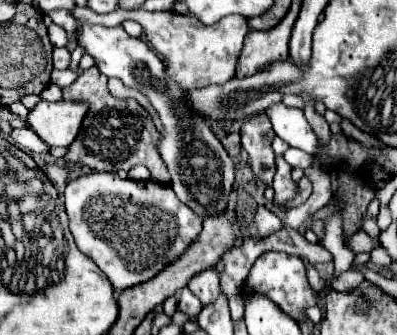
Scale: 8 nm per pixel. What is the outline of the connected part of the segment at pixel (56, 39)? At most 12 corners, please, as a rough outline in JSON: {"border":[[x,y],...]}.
{"border":[[49,25],[49,39],[55,47],[65,47],[67,33],[59,25]]}

